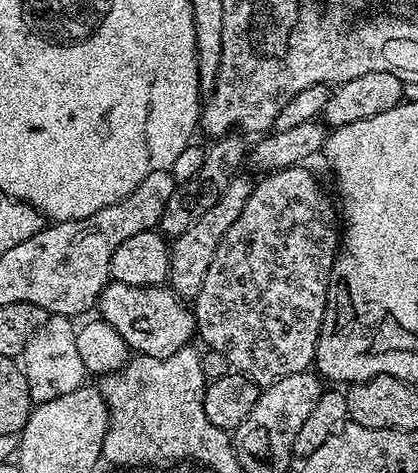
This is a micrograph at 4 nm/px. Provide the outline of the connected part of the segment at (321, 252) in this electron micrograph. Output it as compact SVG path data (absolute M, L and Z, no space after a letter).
M294 165L290 169L276 169L273 173L265 174L254 186L252 195L248 195L248 203L244 203L244 211L236 218L236 223L228 227L224 239L220 239L220 247L212 255L212 263L208 267L206 281L200 283L200 291L192 298L192 312L194 314L194 327L197 336L202 337L202 345L207 349L220 351L224 359L228 359L231 370L243 373L248 379L252 379L260 387L265 387L279 381L288 379L288 375L307 372L313 366L316 343L320 335L320 327L326 310L326 296L330 286L330 272L334 269L334 258L337 257L340 248L340 217L330 206L322 185L302 165Z

